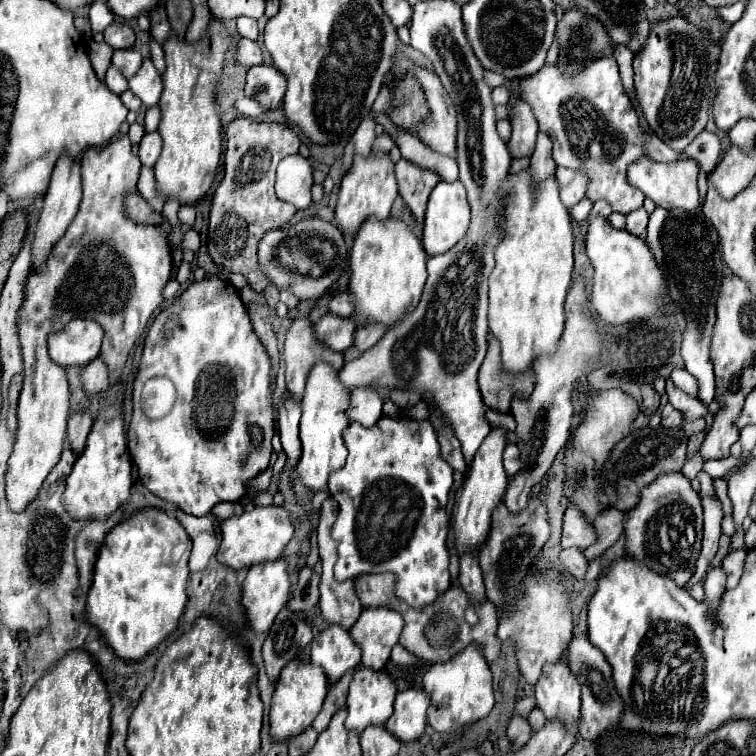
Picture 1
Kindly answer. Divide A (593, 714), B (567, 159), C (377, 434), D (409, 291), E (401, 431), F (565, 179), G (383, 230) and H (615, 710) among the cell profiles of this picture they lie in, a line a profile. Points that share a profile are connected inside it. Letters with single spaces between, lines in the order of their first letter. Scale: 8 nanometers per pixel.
A H
B
C E
D G
F

